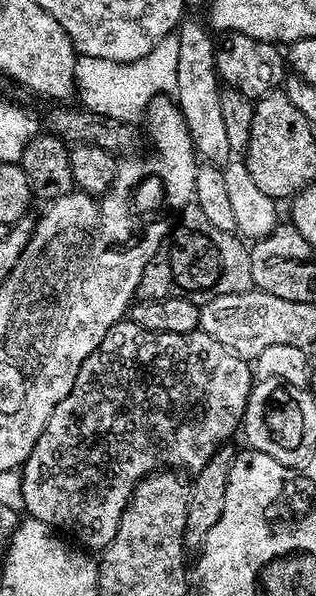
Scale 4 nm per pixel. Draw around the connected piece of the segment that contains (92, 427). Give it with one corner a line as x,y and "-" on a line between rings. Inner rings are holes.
133,320
118,321
115,327
111,327
111,331
107,331
107,335
103,335
103,343
99,343
99,347
95,347
95,351
91,351
91,355
87,355
83,367
79,367
79,375
75,375
75,383
71,387
67,399
63,399
63,403
59,403
59,407
55,407
55,411
51,411
51,419
47,419
47,427
43,427
31,455
19,470
22,479
24,512
32,520
47,523
70,538
73,536
72,540
86,550
106,549
111,543
111,539
115,539
124,509
136,491
137,485
145,477
164,470
166,467
172,467
177,471
189,468
190,474
199,473
203,467
207,466
207,461
215,455
217,449
229,441
228,437
242,428
245,408
254,384
255,374
250,362
244,357
237,357
230,349
223,347
223,343
211,339
211,335
200,331
189,334
152,333
137,325

